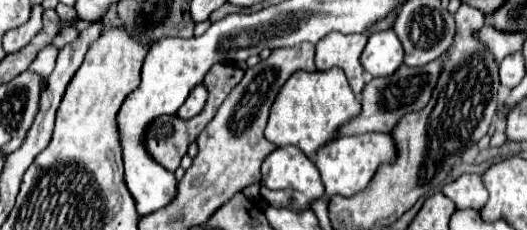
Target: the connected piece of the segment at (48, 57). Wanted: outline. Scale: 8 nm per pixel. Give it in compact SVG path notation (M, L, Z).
M53 45L45 47L45 49L37 55L37 59L35 59L35 61L33 61L33 65L29 67L29 71L41 73L41 77L43 77L43 79L47 79L47 77L49 77L49 73L53 71L53 67L55 67L57 53L59 53L59 49L57 49L57 47L53 47Z

